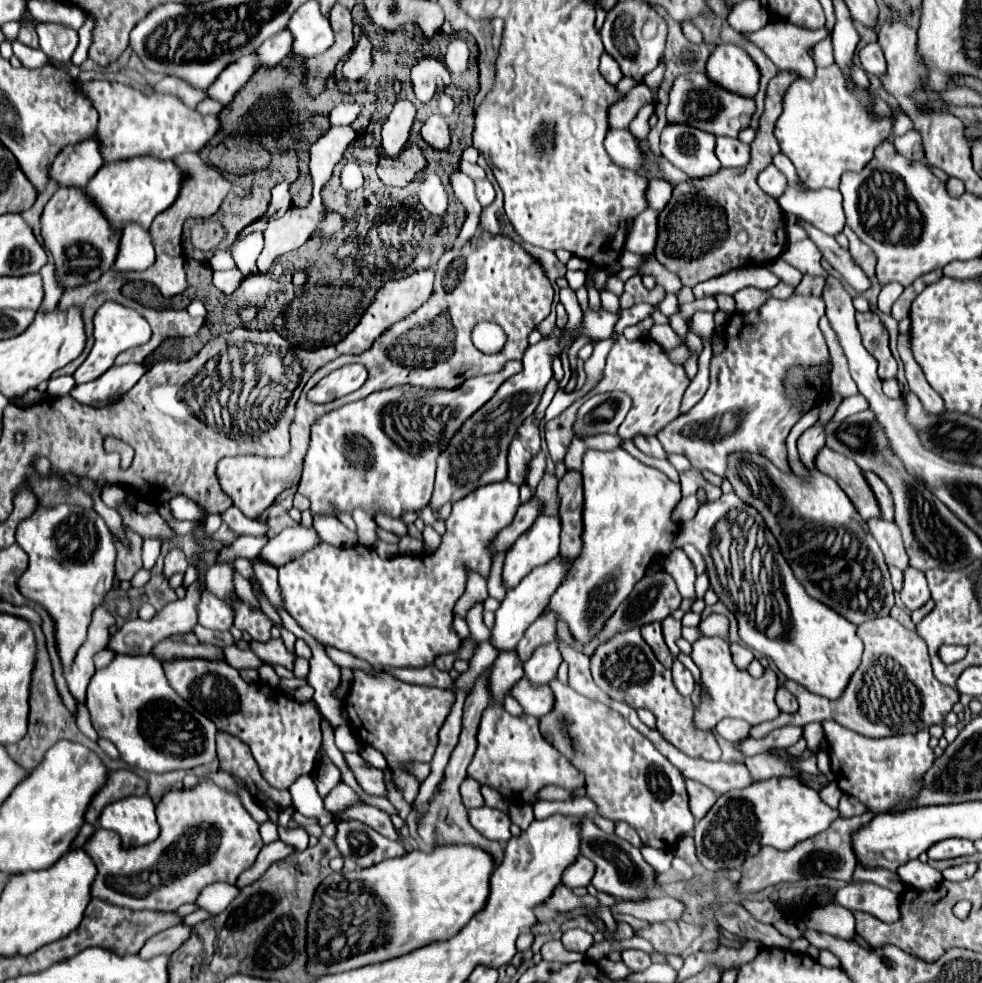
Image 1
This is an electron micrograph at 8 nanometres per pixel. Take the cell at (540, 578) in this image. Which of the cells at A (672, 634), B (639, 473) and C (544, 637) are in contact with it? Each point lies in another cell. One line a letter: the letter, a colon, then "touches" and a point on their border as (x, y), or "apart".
A: apart
B: touches (558, 585)
C: touches (524, 632)

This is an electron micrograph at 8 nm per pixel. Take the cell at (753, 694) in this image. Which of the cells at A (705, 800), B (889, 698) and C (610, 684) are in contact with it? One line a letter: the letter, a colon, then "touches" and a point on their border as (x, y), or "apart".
A: apart
B: touches (766, 721)
C: touches (696, 725)

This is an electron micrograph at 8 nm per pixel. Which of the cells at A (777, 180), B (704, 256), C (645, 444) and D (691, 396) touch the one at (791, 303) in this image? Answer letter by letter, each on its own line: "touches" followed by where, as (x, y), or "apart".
A: apart
B: apart
C: touches (661, 444)
D: touches (707, 386)

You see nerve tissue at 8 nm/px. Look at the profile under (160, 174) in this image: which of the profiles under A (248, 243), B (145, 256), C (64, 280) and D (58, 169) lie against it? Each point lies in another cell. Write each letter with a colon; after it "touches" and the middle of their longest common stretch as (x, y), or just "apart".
A: apart
B: touches (138, 224)
C: touches (100, 211)
D: touches (93, 176)

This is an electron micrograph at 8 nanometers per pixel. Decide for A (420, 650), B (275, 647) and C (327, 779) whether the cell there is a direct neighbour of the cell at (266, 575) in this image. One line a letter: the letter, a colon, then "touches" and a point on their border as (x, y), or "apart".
A: touches (280, 589)
B: apart
C: apart

